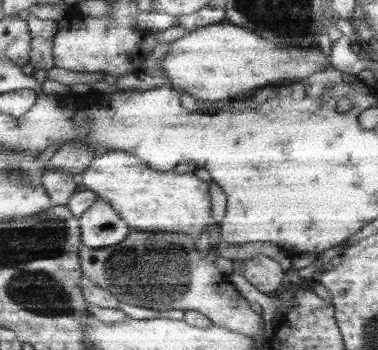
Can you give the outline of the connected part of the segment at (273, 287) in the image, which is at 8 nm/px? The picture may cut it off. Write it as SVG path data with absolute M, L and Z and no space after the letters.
M255 255L245 261L243 277L263 295L277 295L281 291L281 281L287 269L267 255Z

